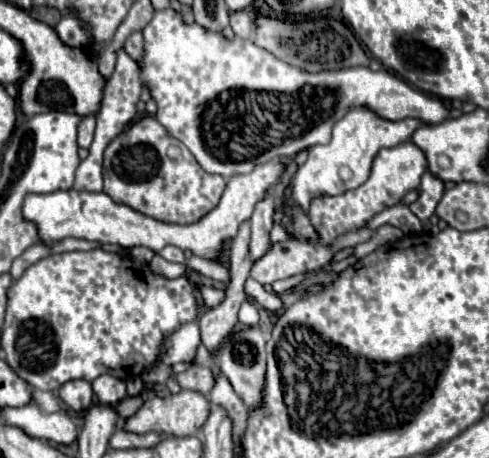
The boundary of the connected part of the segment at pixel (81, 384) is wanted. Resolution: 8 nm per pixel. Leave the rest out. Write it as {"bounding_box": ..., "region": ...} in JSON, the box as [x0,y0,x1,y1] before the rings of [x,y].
{"bounding_box":[60,380,92,412],"region":[[[70,380],[60,388],[60,398],[76,412],[86,412],[92,406],[92,386],[86,380]]]}

